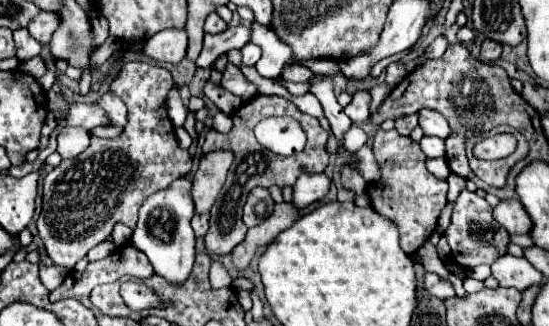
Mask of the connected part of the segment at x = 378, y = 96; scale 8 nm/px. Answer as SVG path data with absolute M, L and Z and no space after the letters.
M379 84L379 86L373 86L371 88L371 94L373 94L373 102L371 102L371 112L375 112L377 110L377 106L385 100L385 96L389 94L389 86L385 86L385 84Z

